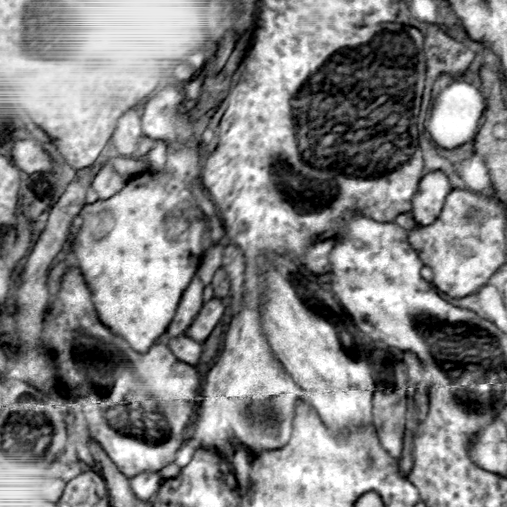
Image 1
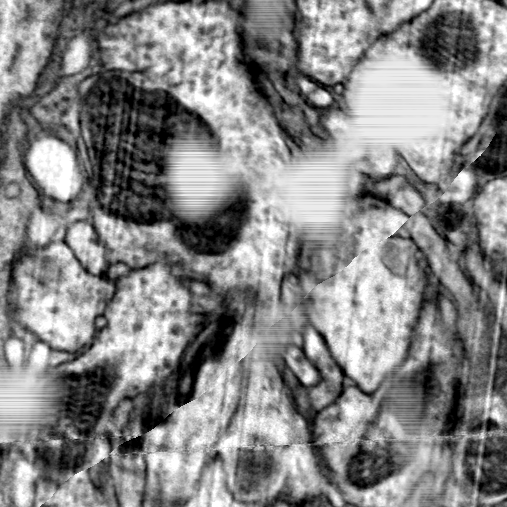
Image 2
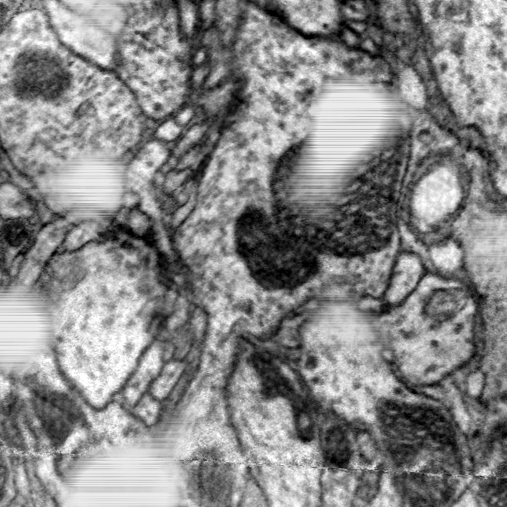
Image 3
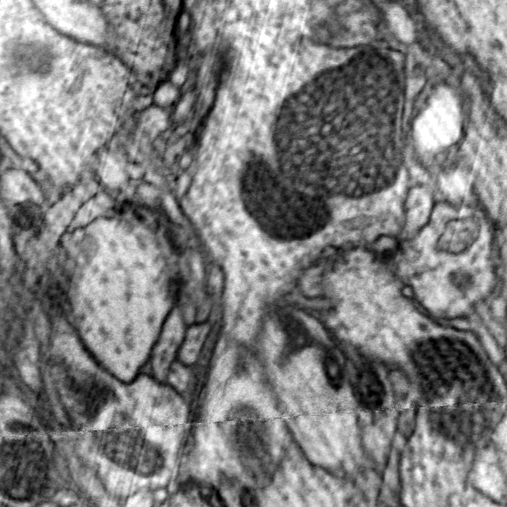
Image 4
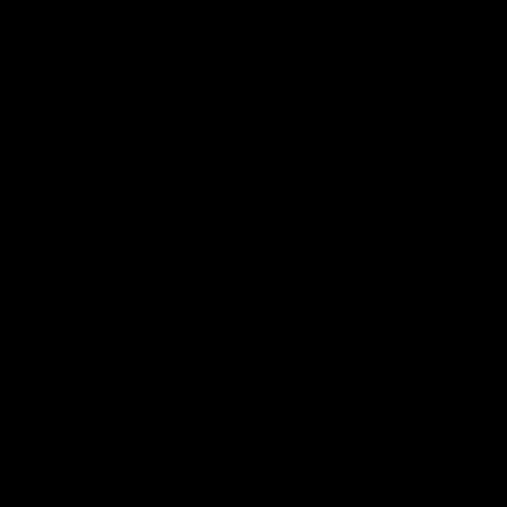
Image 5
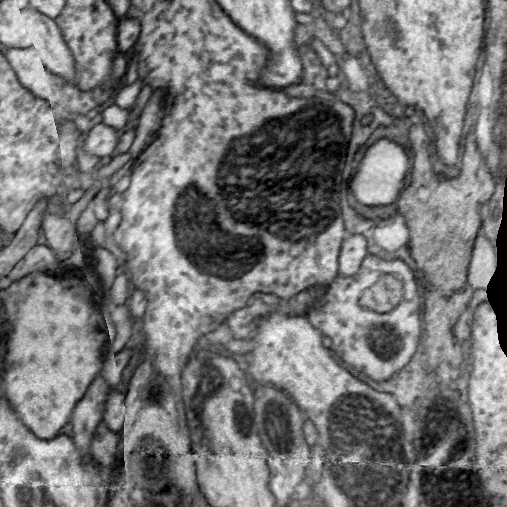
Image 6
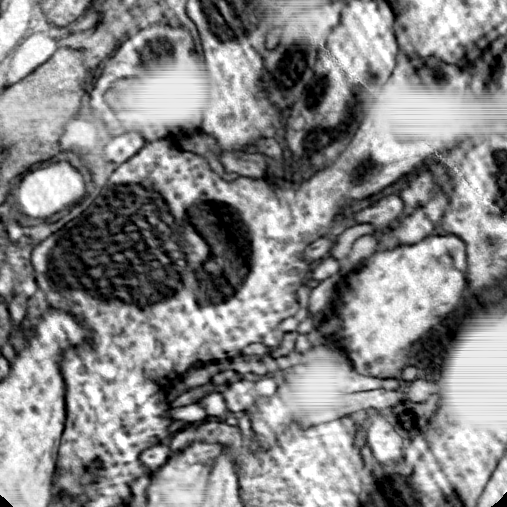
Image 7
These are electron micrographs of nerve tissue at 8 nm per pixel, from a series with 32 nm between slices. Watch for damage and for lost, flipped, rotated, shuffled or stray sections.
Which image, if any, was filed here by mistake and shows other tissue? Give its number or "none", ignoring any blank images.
none

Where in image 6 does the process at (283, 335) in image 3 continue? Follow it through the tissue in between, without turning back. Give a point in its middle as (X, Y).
(241, 323)

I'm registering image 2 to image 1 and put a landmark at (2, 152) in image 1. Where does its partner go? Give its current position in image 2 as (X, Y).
(487, 178)

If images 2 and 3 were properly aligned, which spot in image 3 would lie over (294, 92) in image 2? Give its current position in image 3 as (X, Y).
(194, 126)

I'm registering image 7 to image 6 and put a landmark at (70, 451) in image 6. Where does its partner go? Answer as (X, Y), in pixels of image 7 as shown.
(449, 213)

